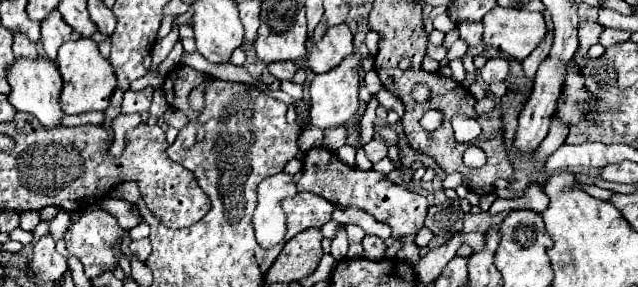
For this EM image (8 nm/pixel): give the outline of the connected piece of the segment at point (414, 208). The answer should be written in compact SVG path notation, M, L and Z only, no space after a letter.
M317 146L305 152L303 174L297 186L299 186L297 188L299 192L313 192L317 196L323 196L325 200L329 200L333 206L339 206L339 208L357 206L369 212L371 216L375 216L375 220L389 224L393 238L403 238L403 248L397 252L397 258L407 258L407 262L411 262L413 266L419 262L419 248L415 246L415 234L423 226L423 220L429 208L429 202L425 196L419 196L407 188L393 184L385 174L373 168L361 170L357 166L343 164L335 156L335 152L331 152L325 146Z

